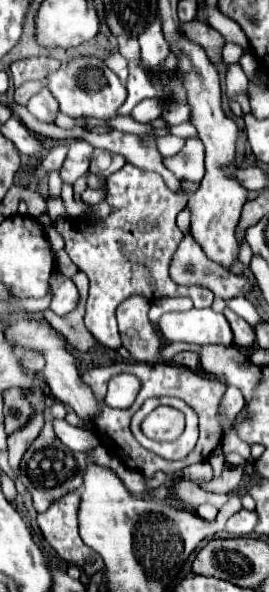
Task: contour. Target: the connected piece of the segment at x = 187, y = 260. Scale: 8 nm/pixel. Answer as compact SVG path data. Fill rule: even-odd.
M189 235L183 237L171 259L169 277L179 285L207 287L215 293L215 297L225 301L237 295L245 295L251 289L243 277L207 259L205 253L201 253L201 247L197 247Z

